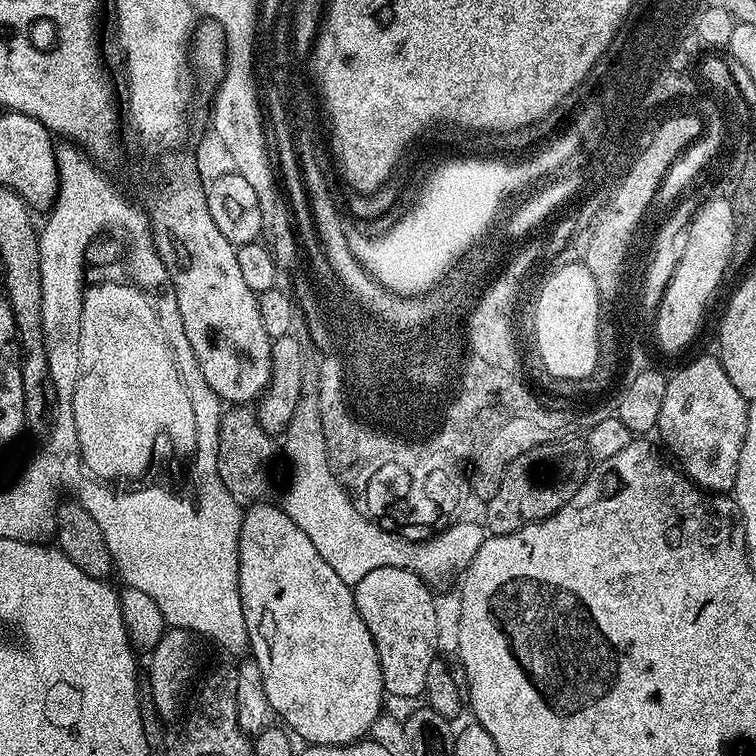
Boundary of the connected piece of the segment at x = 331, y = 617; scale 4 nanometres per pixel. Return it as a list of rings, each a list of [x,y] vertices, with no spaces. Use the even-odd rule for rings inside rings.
[[[261,502],[244,512],[238,550],[238,590],[246,618],[250,656],[262,672],[269,709],[275,715],[277,712],[285,720],[283,723],[308,746],[355,744],[365,739],[381,716],[383,708],[380,707],[386,701],[374,638],[370,638],[362,614],[358,614],[355,591],[334,574],[333,567],[318,554],[314,543],[287,516],[283,507]]]

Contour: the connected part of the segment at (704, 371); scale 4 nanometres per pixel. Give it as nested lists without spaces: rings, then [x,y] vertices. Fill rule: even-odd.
[[[714,354],[693,357],[679,368],[676,377],[672,378],[665,390],[656,432],[678,458],[681,471],[705,491],[721,494],[733,491],[737,480],[738,458],[745,442],[749,401],[742,398],[742,394],[735,389],[719,357]]]

